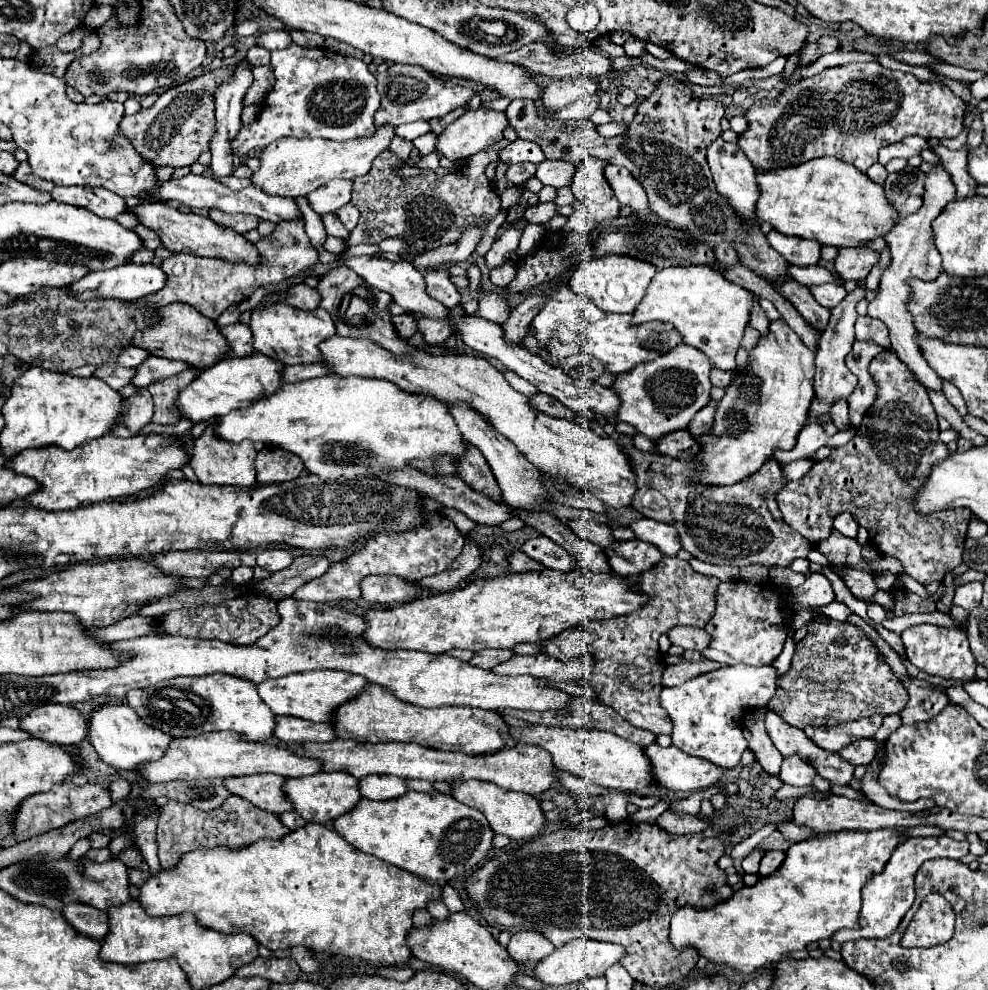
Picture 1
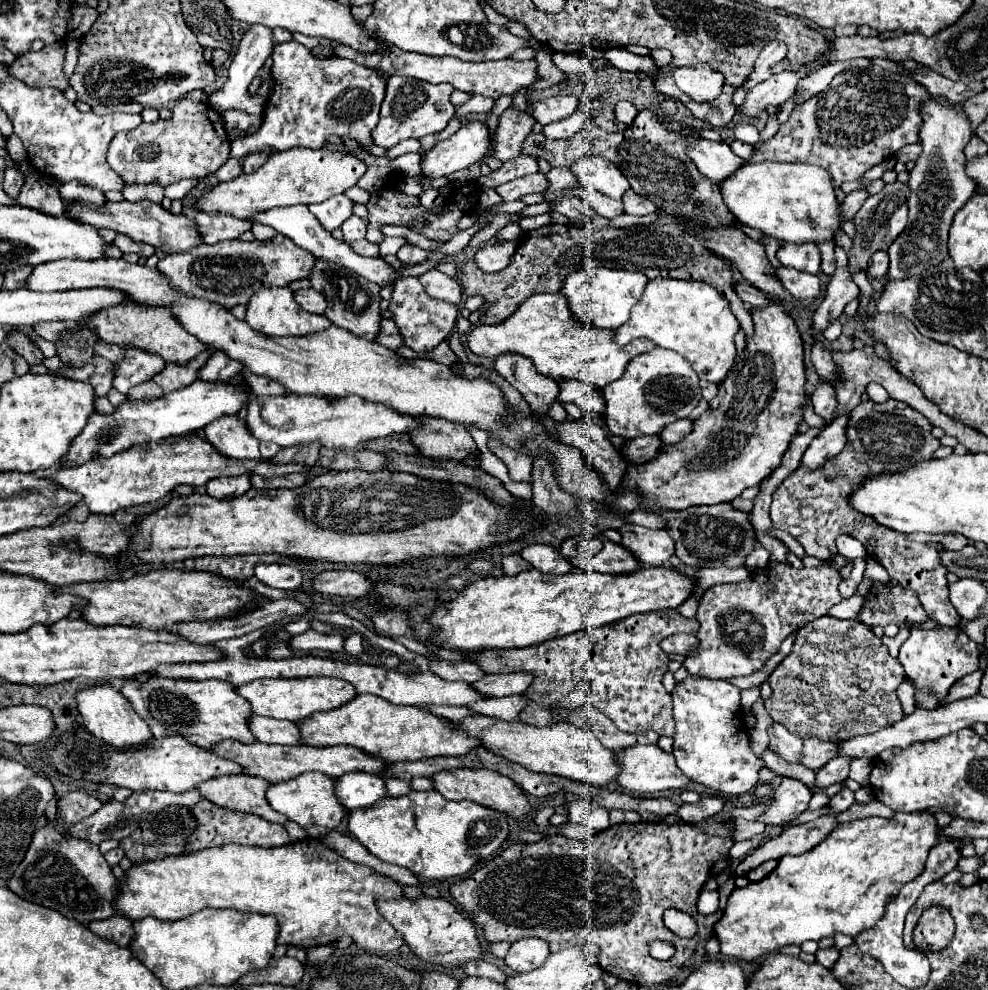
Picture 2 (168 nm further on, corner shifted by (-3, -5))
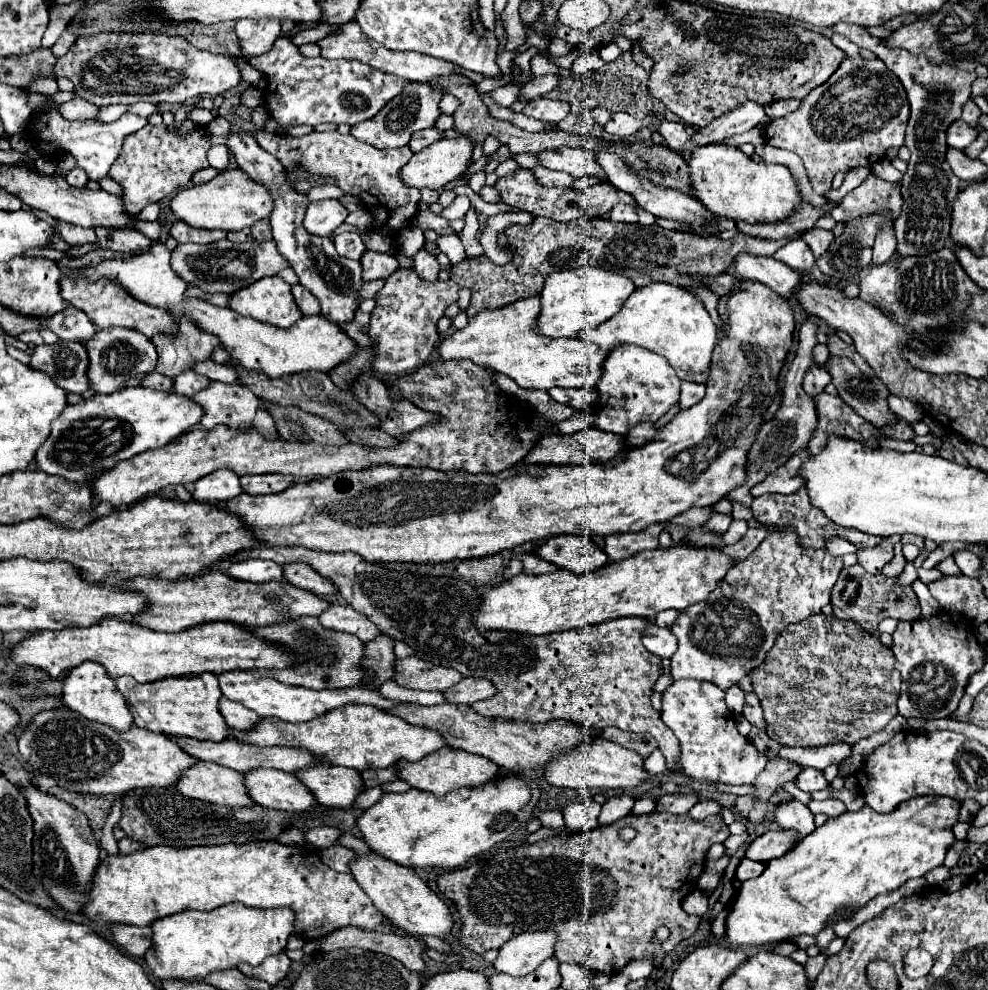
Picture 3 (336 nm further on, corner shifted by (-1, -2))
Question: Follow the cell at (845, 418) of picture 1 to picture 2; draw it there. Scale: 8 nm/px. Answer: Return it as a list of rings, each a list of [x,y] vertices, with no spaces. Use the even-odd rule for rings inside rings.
[[[821,382],[809,396],[811,404],[813,404],[813,410],[817,416],[825,418],[825,420],[831,420],[831,414],[833,410],[837,408],[837,400],[835,400],[835,388],[831,382]]]

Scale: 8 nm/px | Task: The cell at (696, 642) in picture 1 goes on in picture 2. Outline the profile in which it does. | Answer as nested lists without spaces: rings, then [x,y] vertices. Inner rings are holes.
[[[673,634],[667,636],[659,646],[663,648],[665,654],[687,654],[691,650],[695,650],[699,644],[699,640],[695,640],[693,634]]]

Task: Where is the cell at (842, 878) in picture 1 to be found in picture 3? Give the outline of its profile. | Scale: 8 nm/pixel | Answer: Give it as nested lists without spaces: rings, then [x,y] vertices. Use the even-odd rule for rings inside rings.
[[[915,797],[901,803],[889,815],[881,815],[865,805],[861,811],[847,811],[835,819],[827,819],[827,823],[809,833],[797,849],[767,863],[759,877],[741,885],[725,921],[725,937],[729,945],[765,945],[787,941],[797,935],[817,935],[831,921],[839,921],[847,913],[857,913],[873,897],[901,887],[907,879],[923,877],[927,871],[943,863],[947,849],[953,845],[955,837],[951,827],[957,823],[959,807],[961,805],[949,801],[949,797]]]

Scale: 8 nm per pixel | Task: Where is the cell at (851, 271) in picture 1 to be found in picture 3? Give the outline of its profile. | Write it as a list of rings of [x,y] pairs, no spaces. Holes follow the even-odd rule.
[[[807,317],[799,329],[799,347],[797,347],[797,355],[789,367],[789,373],[785,377],[785,387],[783,387],[783,405],[781,409],[775,413],[775,421],[765,423],[759,431],[757,441],[753,443],[753,449],[749,451],[749,471],[747,471],[747,481],[745,485],[741,485],[739,489],[735,489],[733,493],[729,493],[731,499],[739,501],[741,505],[749,507],[753,497],[751,497],[751,487],[755,487],[759,481],[763,481],[769,473],[773,473],[779,465],[783,465],[797,449],[805,447],[807,441],[811,439],[813,429],[817,427],[817,411],[815,411],[815,401],[807,397],[807,393],[803,391],[801,383],[805,373],[817,365],[813,361],[813,347],[817,345],[817,325]]]

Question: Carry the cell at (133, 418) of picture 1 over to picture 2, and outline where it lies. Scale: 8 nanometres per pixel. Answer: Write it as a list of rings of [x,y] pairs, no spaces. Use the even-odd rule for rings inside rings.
[[[147,382],[147,384],[139,384],[135,388],[131,388],[131,392],[127,394],[129,400],[141,400],[141,398],[159,398],[163,396],[163,390],[155,384],[155,382]]]

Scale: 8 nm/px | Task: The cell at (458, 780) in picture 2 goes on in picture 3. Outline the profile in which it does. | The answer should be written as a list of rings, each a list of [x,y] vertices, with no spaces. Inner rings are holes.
[[[443,747],[431,755],[427,755],[425,759],[417,761],[417,763],[407,763],[407,761],[399,761],[397,769],[401,769],[401,779],[407,781],[411,787],[419,789],[419,791],[429,791],[433,795],[447,795],[449,791],[461,789],[461,787],[477,787],[477,785],[485,785],[489,783],[489,779],[497,779],[499,775],[499,765],[467,753],[467,751],[457,751],[451,747]]]

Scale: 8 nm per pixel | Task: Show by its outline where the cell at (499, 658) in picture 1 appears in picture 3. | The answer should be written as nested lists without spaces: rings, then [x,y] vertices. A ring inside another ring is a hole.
[[[407,657],[395,661],[395,681],[407,689],[423,689],[423,691],[447,691],[463,675],[457,669],[433,665],[419,657]]]

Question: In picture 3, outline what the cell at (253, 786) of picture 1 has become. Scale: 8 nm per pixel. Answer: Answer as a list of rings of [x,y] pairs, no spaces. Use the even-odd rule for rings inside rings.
[[[199,761],[181,775],[177,789],[185,797],[207,803],[227,807],[255,807],[245,789],[245,775],[217,763]]]

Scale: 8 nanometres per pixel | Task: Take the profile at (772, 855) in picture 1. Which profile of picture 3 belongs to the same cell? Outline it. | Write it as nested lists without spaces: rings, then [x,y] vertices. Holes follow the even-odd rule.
[[[743,859],[743,861],[741,861],[741,865],[737,867],[737,879],[739,879],[739,881],[753,879],[753,877],[757,877],[757,875],[759,875],[763,869],[765,869],[765,865],[763,865],[763,863]]]

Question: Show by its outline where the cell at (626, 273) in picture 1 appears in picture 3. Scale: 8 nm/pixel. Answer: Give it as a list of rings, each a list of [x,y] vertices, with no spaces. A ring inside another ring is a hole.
[[[579,267],[551,273],[541,291],[543,307],[539,317],[539,333],[547,337],[579,337],[581,331],[595,329],[619,313],[633,291],[635,285],[629,277],[601,267]]]

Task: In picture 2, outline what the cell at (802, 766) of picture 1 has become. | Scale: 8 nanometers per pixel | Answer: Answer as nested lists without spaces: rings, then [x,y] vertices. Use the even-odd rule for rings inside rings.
[[[783,778],[773,794],[771,806],[757,818],[763,824],[787,824],[797,820],[811,800],[811,790],[793,778]]]

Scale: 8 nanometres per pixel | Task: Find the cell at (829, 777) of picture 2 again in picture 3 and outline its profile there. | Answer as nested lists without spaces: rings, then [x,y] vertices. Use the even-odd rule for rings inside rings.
[[[807,767],[803,769],[803,773],[799,773],[797,777],[797,787],[801,791],[817,791],[817,789],[825,789],[829,783],[827,779],[823,777],[823,771],[821,769],[813,769],[813,767]]]

